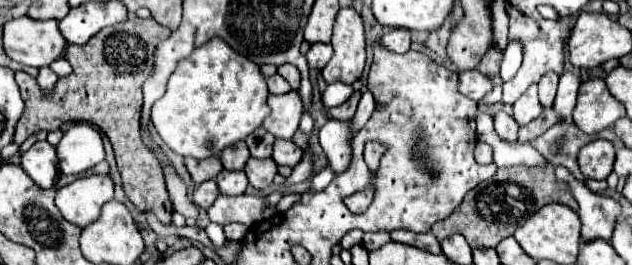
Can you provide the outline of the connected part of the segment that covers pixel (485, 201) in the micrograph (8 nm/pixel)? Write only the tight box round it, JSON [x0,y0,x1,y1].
[433,165,577,249]

